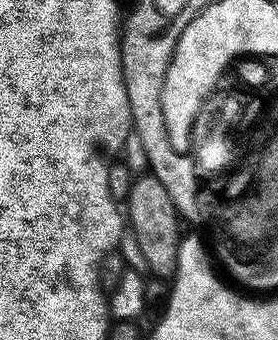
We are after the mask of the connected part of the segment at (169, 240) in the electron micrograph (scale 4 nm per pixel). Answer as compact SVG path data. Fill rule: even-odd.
M153 175L135 176L130 186L128 208L129 232L136 235L136 243L140 243L150 273L158 279L173 278L178 269L178 246L184 233L178 230L180 214L168 196L168 191L164 191L164 183L160 183L160 179Z

